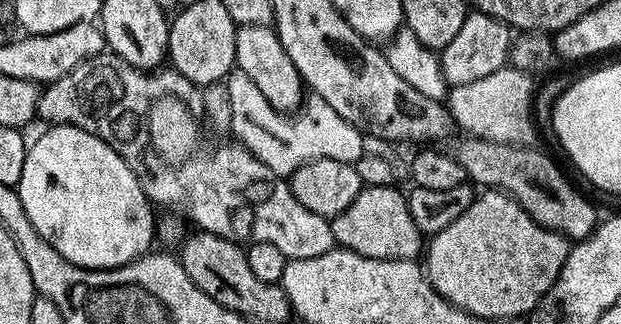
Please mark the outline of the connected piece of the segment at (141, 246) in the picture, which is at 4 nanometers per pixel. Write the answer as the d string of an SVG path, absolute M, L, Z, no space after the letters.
M51 125L46 130L35 144L32 142L28 146L17 184L21 205L25 205L29 221L33 221L33 229L37 229L61 257L85 269L117 269L148 254L150 247L147 246L157 235L157 215L151 212L153 204L141 189L133 169L129 169L123 158L101 141L101 137L85 133L85 129Z

